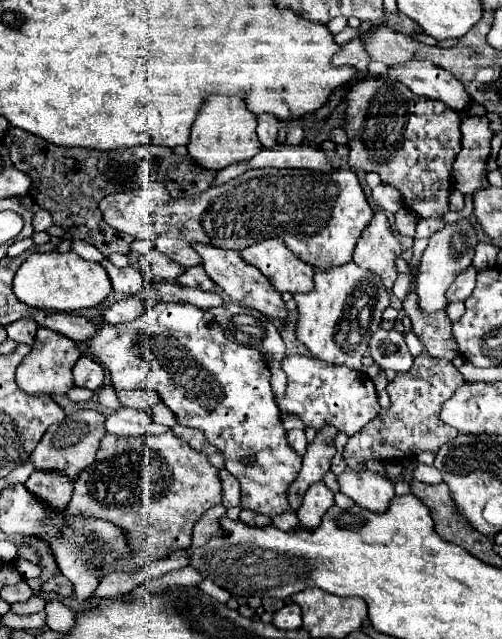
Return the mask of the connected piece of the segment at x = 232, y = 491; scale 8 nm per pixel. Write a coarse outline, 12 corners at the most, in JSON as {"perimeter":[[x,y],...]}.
{"perimeter":[[223,469],[219,473],[223,485],[223,507],[241,503],[239,481]]}

